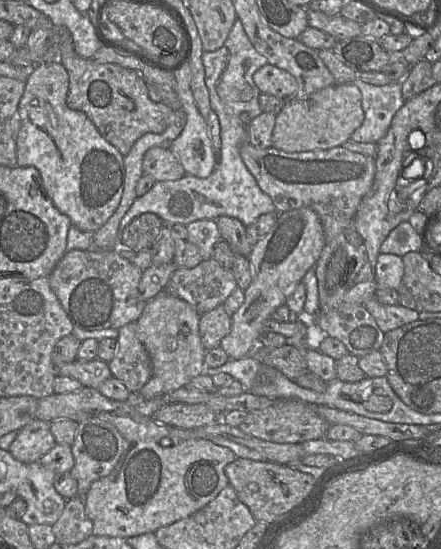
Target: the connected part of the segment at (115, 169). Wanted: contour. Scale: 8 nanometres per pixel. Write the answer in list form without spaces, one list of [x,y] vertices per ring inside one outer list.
[[[59,61],[44,62],[34,67],[34,70],[31,72],[31,74],[28,76],[25,82],[24,93],[20,100],[18,108],[20,126],[19,131],[16,135],[17,165],[21,167],[35,167],[40,172],[44,189],[50,197],[50,199],[52,200],[53,204],[56,206],[56,208],[63,214],[67,215],[71,221],[71,224],[77,227],[79,230],[93,234],[108,221],[108,219],[118,208],[119,203],[121,201],[121,196],[124,188],[124,156],[122,156],[121,153],[113,145],[111,145],[104,137],[102,137],[102,135],[97,130],[96,126],[86,116],[86,114],[68,107],[66,103],[68,89],[69,76],[66,69]]]

